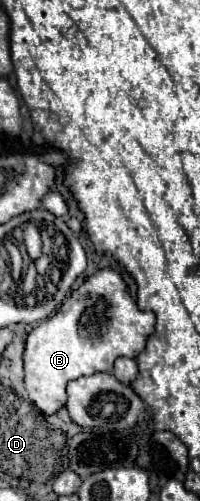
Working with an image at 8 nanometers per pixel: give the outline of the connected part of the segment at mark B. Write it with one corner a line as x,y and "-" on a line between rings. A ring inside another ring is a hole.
101,269
85,279
61,305
55,317
41,321
27,337
25,345
25,387
31,401
45,413
57,413
65,405
65,385
79,375
99,371
111,373
117,357
135,359
155,329
155,315
137,309
129,297
123,277
113,269

